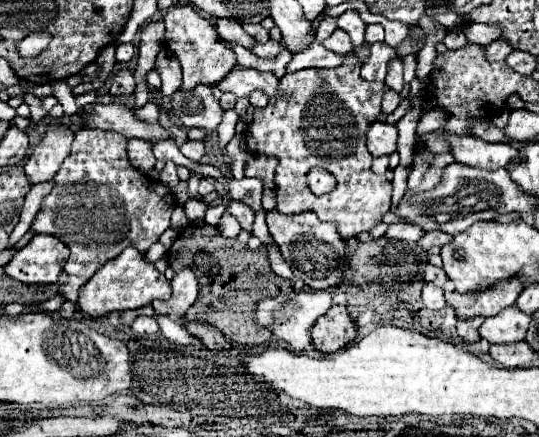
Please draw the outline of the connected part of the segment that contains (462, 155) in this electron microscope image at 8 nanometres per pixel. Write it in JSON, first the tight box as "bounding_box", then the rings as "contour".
{"bounding_box":[446,135,522,171],"contour":[[[446,135],[446,137],[452,145],[452,155],[462,165],[496,171],[512,161],[522,161],[522,153],[516,145],[488,143],[478,137],[458,137],[458,135]]]}

